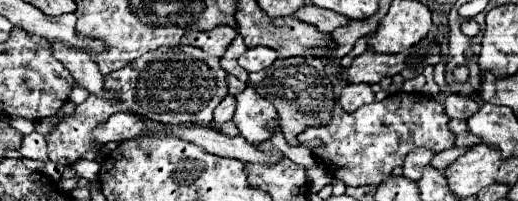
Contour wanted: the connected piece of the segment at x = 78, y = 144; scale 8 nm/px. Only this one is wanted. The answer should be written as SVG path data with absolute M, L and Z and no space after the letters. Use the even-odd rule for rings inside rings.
M163 45L123 69L105 75L103 97L89 95L85 103L75 105L71 115L63 115L55 129L45 135L49 159L61 165L73 165L79 155L87 151L97 153L101 145L93 141L93 129L119 111L131 111L165 125L207 123L213 119L213 109L227 95L227 87L227 71L219 65L219 57L211 57L193 45Z

